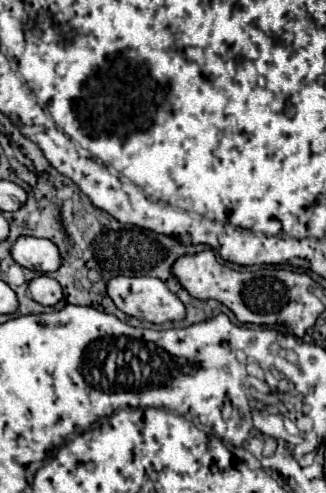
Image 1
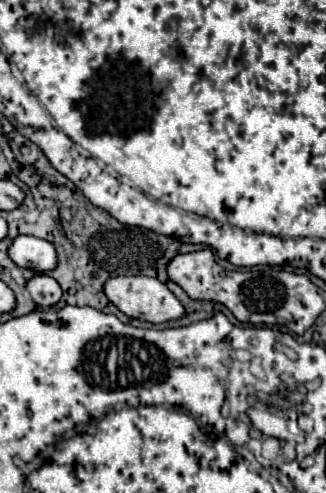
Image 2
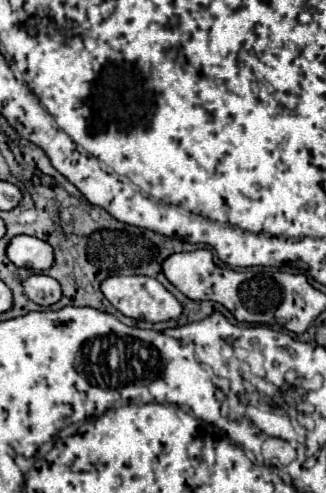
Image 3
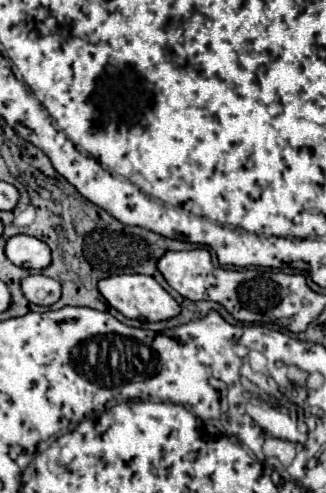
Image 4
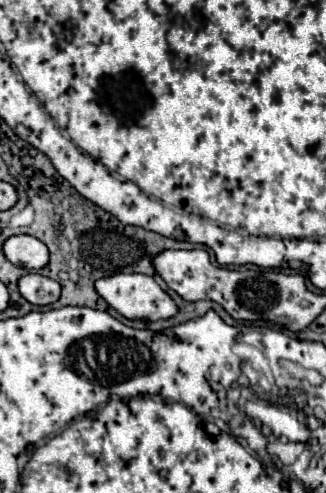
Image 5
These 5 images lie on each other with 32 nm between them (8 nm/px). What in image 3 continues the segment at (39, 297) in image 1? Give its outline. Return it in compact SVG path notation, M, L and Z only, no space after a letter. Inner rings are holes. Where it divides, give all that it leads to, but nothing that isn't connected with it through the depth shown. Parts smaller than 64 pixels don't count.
M34 274L34 276L26 278L24 280L24 292L28 294L28 298L32 302L36 302L42 308L50 308L62 296L60 284L46 274Z

